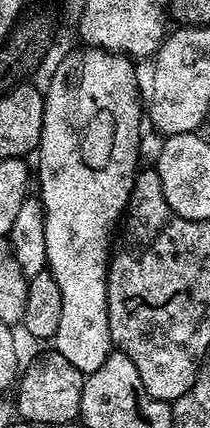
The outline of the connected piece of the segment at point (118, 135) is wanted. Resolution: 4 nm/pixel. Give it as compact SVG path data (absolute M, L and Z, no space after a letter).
M86 46L82 50L74 50L54 70L50 78L50 87L45 87L44 97L44 128L40 136L40 144L36 151L38 158L38 170L36 166L36 191L37 197L44 208L44 248L46 249L46 265L50 275L60 284L60 328L56 328L52 339L53 349L72 368L76 368L82 375L96 372L100 364L112 352L110 340L110 329L108 328L108 292L106 291L106 273L110 271L110 260L112 257L112 243L116 238L116 227L120 219L125 215L126 206L130 202L130 193L134 187L134 176L140 169L138 161L138 145L140 136L144 129L144 98L138 95L138 74L134 71L135 63L124 54L114 54L111 50L102 50L99 46Z

